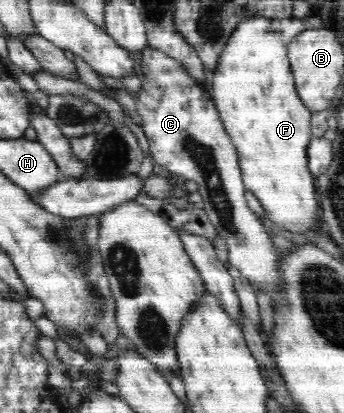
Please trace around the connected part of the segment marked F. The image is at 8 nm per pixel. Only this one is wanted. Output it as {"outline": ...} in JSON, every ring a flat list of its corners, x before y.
{"outline":[[293,16,274,19,272,22,266,18,247,20,238,24,220,53,218,64,213,70,212,99,239,155,239,168,246,190,255,194,276,227,296,234,314,233,319,200,315,177,310,173,307,158,309,143,313,139,312,111,299,98,287,55,289,42,306,30,306,24,302,18]]}

